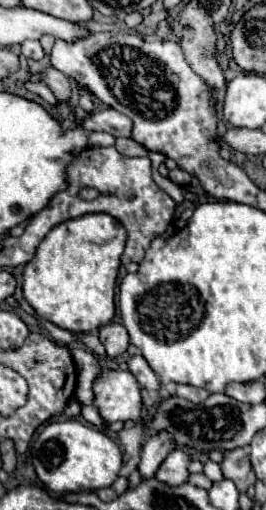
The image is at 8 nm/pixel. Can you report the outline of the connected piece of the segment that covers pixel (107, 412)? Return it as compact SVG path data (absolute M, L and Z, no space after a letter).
M103 369L93 381L93 395L93 405L99 409L103 421L139 419L141 393L131 371Z

